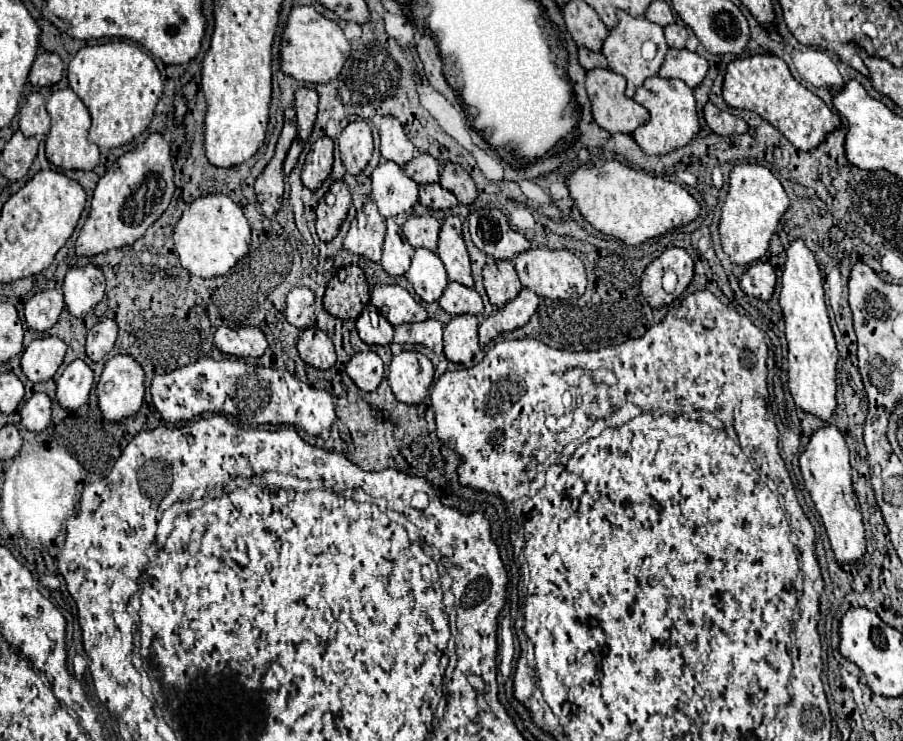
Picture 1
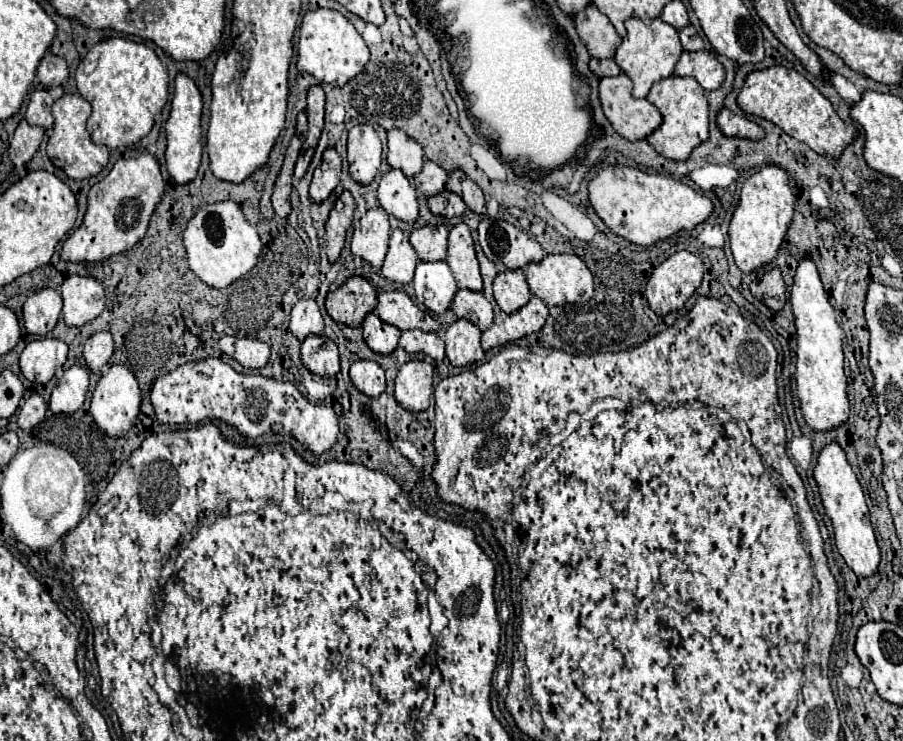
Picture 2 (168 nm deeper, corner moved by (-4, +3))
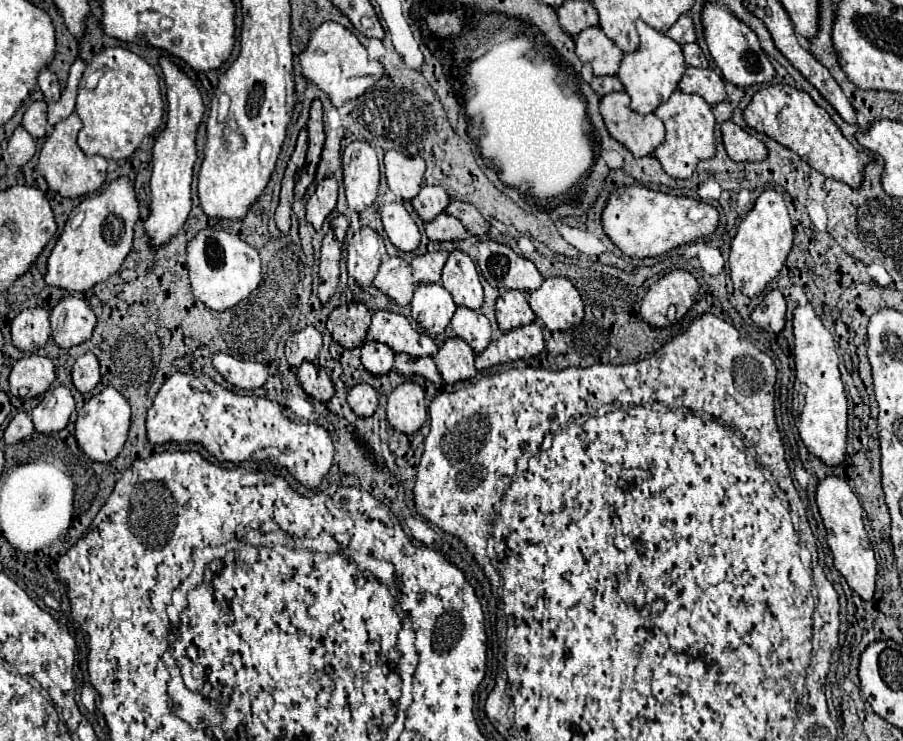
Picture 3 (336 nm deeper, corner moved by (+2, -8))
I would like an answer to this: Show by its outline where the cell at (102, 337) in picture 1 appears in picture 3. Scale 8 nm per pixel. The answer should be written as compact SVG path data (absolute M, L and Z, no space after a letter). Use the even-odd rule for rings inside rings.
M92 352L82 354L72 366L72 380L78 392L92 392L100 382L100 364Z

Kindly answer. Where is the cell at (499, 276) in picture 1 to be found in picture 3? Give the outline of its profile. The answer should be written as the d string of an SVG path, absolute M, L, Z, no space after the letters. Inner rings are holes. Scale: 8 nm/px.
M504 290L496 300L496 320L502 332L508 332L524 322L534 322L534 312L528 306L524 292L520 290Z

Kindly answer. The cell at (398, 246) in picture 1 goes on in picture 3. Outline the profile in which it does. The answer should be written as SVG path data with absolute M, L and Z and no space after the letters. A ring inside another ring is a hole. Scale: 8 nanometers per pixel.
M388 256L374 278L374 286L390 296L396 304L406 306L412 300L414 294L414 282L412 282L412 270L410 264L400 256Z

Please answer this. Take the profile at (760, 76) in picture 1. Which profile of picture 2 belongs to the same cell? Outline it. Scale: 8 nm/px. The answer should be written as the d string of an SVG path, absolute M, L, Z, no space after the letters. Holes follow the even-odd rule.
M774 65L764 71L752 71L738 95L738 105L750 115L772 121L790 137L806 143L812 151L830 159L838 159L858 135L858 129L844 123L832 103L804 75L794 71L792 65Z

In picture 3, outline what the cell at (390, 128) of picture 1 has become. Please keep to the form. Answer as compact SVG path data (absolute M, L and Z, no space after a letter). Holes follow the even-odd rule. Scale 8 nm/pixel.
M396 150L384 154L384 174L388 188L402 200L412 200L424 180L426 164L420 156L406 156Z

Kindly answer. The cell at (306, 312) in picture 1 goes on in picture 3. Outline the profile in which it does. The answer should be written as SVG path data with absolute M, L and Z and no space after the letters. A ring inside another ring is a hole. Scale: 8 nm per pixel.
M306 326L300 332L294 332L286 340L286 360L292 366L300 366L302 360L316 362L318 352L322 346L322 336L314 326Z

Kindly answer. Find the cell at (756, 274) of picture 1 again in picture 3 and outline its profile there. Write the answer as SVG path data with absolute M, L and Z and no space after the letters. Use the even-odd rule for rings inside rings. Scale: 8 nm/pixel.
M780 290L768 292L762 304L756 306L750 316L760 328L768 332L780 332L786 324L786 302L784 302L782 292Z

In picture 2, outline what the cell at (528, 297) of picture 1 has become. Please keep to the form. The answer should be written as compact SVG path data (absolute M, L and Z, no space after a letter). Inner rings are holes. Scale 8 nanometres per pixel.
M532 297L522 309L512 315L506 315L504 321L494 323L488 331L482 333L482 349L490 351L494 347L518 341L526 335L540 331L546 323L548 307L538 297Z

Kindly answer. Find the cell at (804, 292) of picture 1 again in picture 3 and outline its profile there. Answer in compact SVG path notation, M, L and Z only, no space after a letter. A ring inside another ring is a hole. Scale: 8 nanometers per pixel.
M798 306L798 308L794 310L792 324L794 324L796 384L798 384L798 386L806 386L804 408L802 408L800 414L796 412L796 426L798 426L800 438L802 438L802 442L806 444L806 448L808 448L814 456L818 456L824 464L836 466L836 464L842 464L842 460L844 460L844 454L846 454L846 434L848 434L848 428L846 428L846 412L848 412L848 406L846 406L846 394L844 394L844 386L842 386L840 370L838 370L836 344L834 344L832 334L824 328L822 320L816 316L816 312L814 312L812 306Z

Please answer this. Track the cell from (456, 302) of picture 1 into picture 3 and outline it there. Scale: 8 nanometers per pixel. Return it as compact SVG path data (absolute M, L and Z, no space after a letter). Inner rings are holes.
M458 308L450 320L450 328L458 338L468 342L476 354L482 352L492 340L490 322L480 310Z

